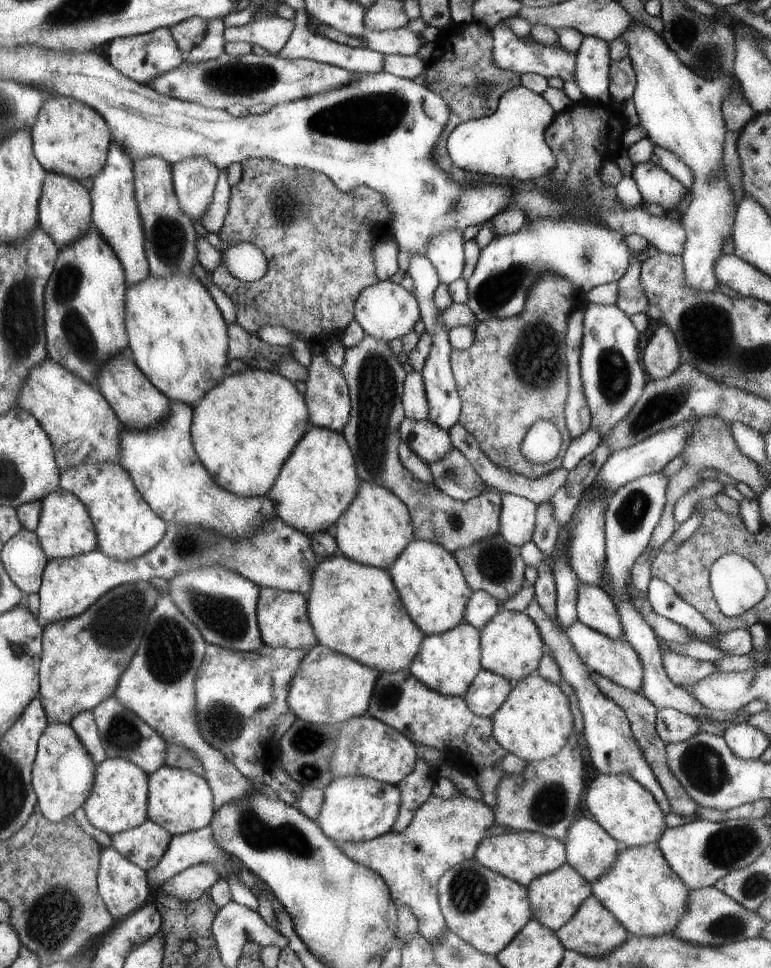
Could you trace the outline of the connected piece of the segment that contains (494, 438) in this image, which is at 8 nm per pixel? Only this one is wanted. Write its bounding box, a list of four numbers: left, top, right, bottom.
[451,272,576,480]

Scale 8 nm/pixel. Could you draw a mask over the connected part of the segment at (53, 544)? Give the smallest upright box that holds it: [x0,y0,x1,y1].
[35,488,96,559]

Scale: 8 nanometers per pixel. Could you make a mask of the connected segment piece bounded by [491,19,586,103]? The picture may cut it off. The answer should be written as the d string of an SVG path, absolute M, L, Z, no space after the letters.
M506 19L502 22L498 22L491 30L493 36L492 47L492 60L494 60L494 66L508 70L510 72L516 72L516 74L524 74L525 72L537 72L542 76L547 77L560 77L562 78L564 85L564 92L575 102L581 102L586 100L586 96L580 86L576 84L576 78L574 78L574 70L576 70L576 54L570 54L568 50L564 50L562 46L560 48L552 48L552 46L542 46L536 42L526 44L522 42L506 24Z

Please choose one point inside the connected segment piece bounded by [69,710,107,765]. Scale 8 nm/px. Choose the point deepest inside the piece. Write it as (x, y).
(84, 724)

